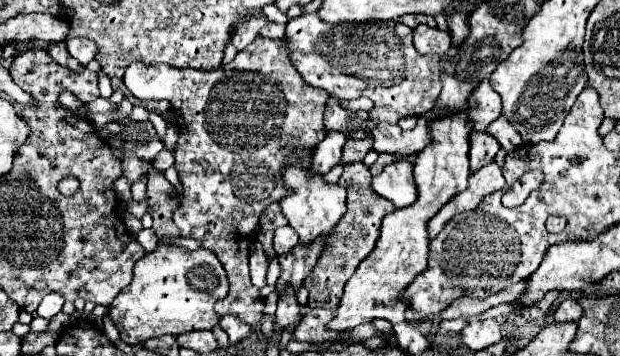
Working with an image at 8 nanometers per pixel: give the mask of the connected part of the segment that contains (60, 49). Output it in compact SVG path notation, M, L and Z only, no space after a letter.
M64 41L50 45L48 53L50 53L60 65L64 65L64 67L68 67L68 69L74 69L74 71L82 71L82 65L78 65L78 61L74 61L74 59L68 55Z

